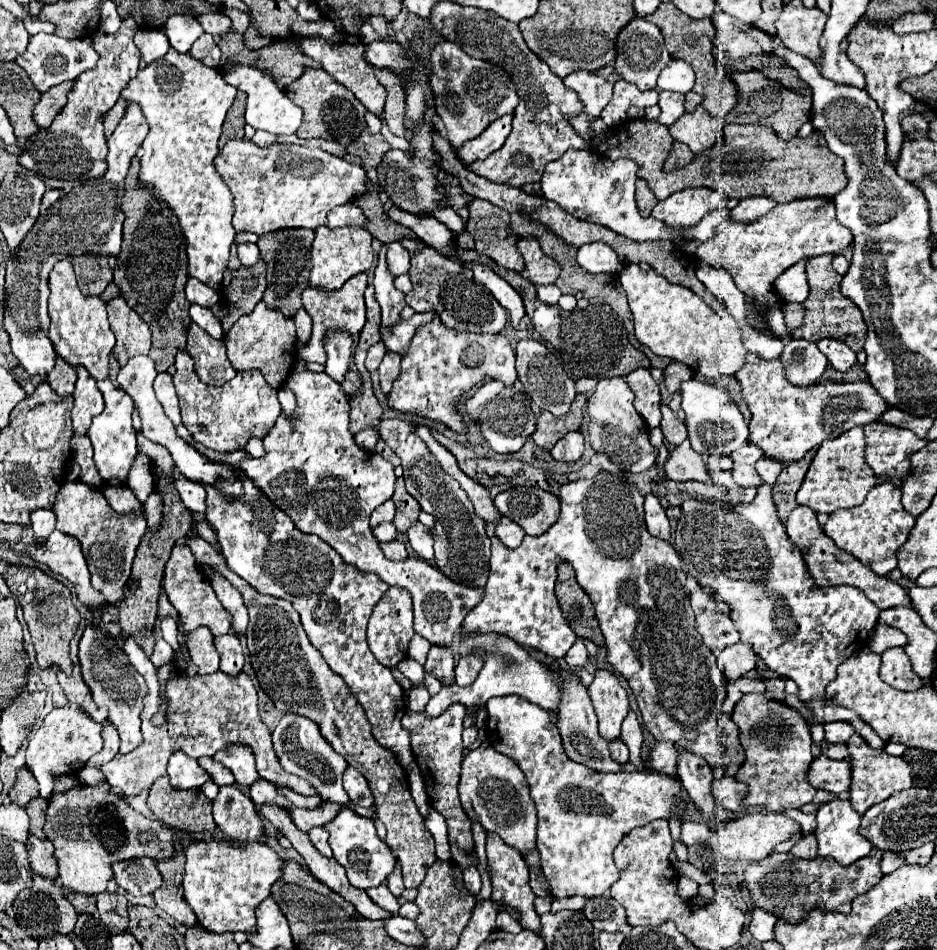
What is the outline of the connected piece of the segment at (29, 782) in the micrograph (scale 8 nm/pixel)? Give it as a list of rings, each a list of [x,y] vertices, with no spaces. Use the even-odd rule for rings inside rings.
[[[26,767],[18,771],[18,781],[16,781],[16,785],[10,789],[8,797],[10,797],[12,803],[16,803],[16,805],[20,805],[20,807],[28,805],[32,799],[38,797],[36,779],[32,777],[32,773],[30,773]]]

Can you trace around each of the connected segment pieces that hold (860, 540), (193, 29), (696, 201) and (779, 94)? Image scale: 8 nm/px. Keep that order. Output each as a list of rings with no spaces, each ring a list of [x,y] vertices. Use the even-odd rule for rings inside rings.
[[[880,483],[872,491],[868,491],[866,501],[860,507],[852,509],[836,509],[830,513],[824,533],[838,545],[858,557],[864,565],[868,565],[878,575],[888,575],[896,567],[896,551],[908,539],[910,529],[914,527],[916,517],[912,517],[902,505],[902,493],[892,483]]]
[[[170,15],[160,31],[168,37],[170,45],[178,53],[188,53],[192,43],[204,33],[200,21],[194,15]]]
[[[694,187],[676,191],[670,197],[656,203],[652,217],[664,221],[668,227],[682,229],[696,225],[708,211],[726,207],[726,197],[708,187]]]
[[[750,71],[750,73],[734,73],[730,77],[738,89],[740,89],[740,103],[728,113],[726,121],[730,123],[744,123],[744,125],[768,125],[776,131],[776,135],[784,141],[792,139],[798,129],[804,125],[804,121],[810,121],[812,117],[812,99],[798,95],[786,87],[782,87],[780,83],[764,77],[758,71]]]

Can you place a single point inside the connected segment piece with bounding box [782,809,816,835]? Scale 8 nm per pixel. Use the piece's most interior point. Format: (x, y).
(807, 822)

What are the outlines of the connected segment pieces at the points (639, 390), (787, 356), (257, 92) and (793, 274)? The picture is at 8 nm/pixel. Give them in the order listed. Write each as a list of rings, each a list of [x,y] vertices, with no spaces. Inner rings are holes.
[[[636,369],[626,377],[636,399],[634,409],[642,415],[648,427],[660,425],[660,389],[648,369]]]
[[[790,339],[780,355],[784,365],[784,375],[796,387],[814,385],[822,379],[822,373],[828,367],[828,359],[818,351],[816,343],[806,339]]]
[[[236,67],[224,75],[224,81],[234,81],[234,87],[248,95],[246,123],[250,127],[262,129],[262,131],[268,131],[274,135],[292,135],[298,131],[298,125],[302,123],[302,111],[286,97],[284,91],[280,91],[274,85],[274,81],[268,73],[262,73],[252,67]]]
[[[806,259],[798,261],[792,265],[788,271],[784,271],[776,281],[774,287],[786,303],[804,303],[808,297],[808,283],[806,283],[806,273],[804,273],[804,263]]]

